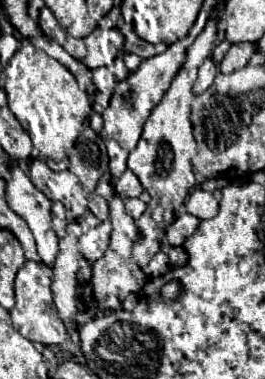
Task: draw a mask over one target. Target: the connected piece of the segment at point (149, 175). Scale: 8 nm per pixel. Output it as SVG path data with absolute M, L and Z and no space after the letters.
M208 23L208 27L196 37L192 47L186 51L186 61L182 69L176 73L176 77L170 83L170 89L164 93L160 103L150 111L144 127L142 137L138 141L138 147L128 157L128 169L134 171L134 175L140 179L142 187L150 193L150 203L146 205L144 215L136 221L138 227L138 241L132 245L132 255L140 267L146 267L146 263L160 251L160 239L164 237L166 229L170 227L170 221L178 217L184 205L186 191L194 185L194 169L192 159L198 151L198 143L192 133L190 123L190 99L192 99L192 87L198 77L198 67L208 57L212 43L214 43L214 23Z

